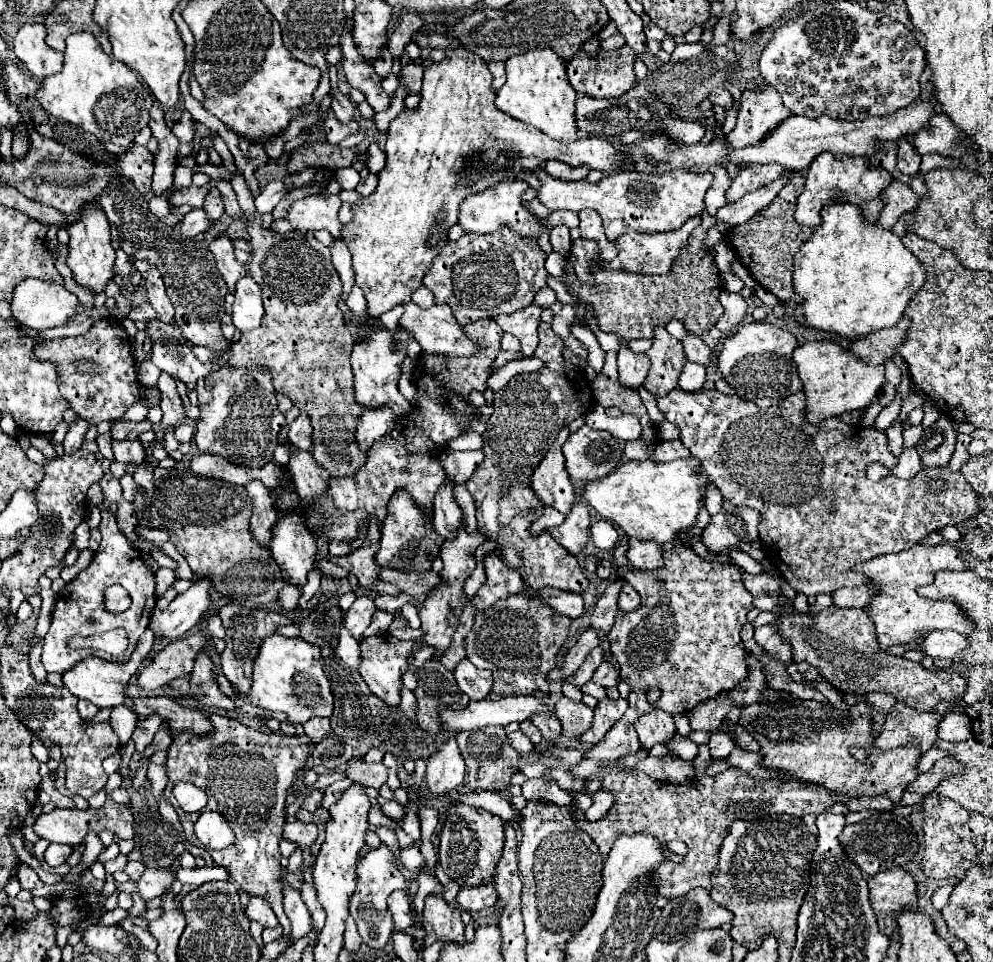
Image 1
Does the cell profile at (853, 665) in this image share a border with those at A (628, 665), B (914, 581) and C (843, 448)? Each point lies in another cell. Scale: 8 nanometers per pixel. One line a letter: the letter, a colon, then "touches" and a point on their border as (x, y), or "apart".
A: touches (747, 589)
B: touches (875, 629)
C: touches (779, 574)

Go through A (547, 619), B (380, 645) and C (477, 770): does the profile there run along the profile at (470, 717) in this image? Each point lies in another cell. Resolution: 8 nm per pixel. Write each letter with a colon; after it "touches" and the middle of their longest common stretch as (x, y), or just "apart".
A: touches (517, 695)
B: apart
C: touches (481, 727)

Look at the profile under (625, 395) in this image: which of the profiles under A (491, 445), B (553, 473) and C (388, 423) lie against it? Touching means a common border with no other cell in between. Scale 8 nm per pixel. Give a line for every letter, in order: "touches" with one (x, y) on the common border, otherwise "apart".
A: touches (592, 393)
B: apart
C: apart

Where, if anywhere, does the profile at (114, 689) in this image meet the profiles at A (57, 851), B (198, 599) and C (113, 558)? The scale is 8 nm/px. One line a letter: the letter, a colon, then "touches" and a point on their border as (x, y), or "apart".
A: apart
B: touches (153, 631)
C: touches (106, 659)

